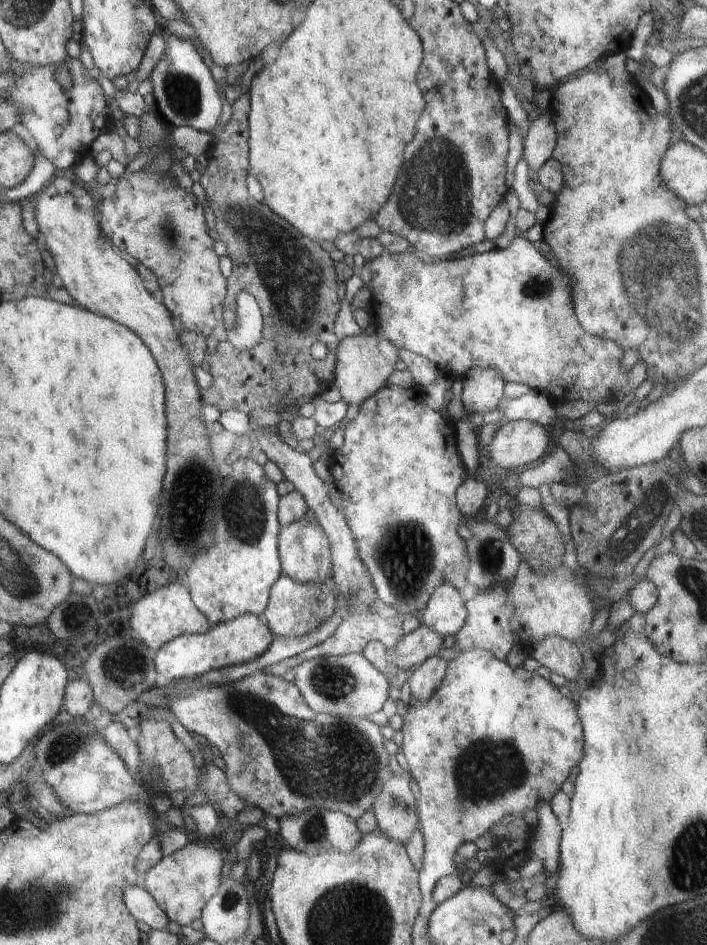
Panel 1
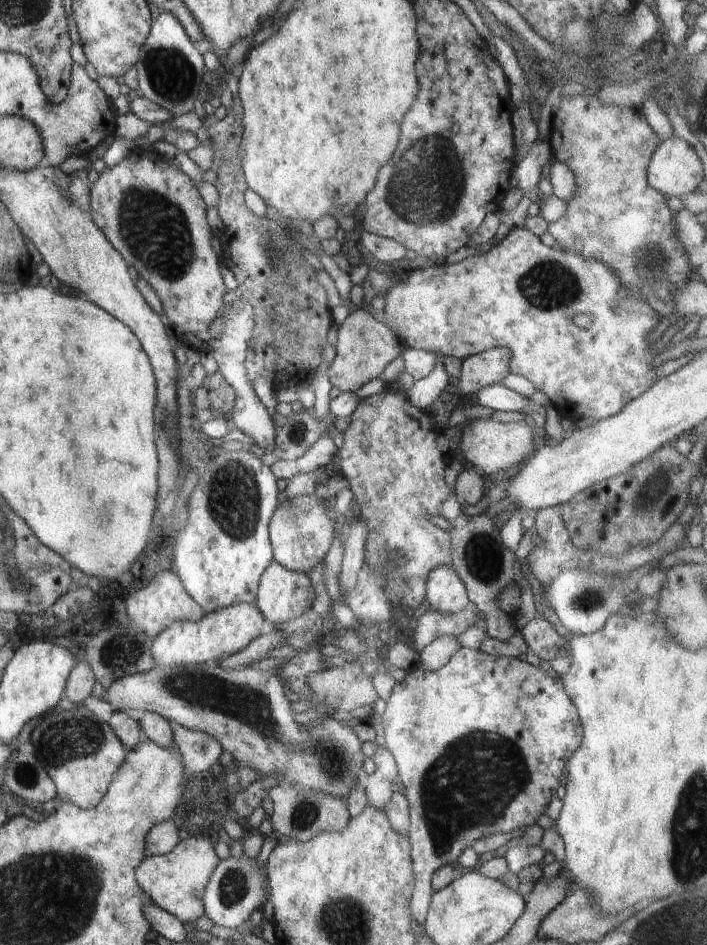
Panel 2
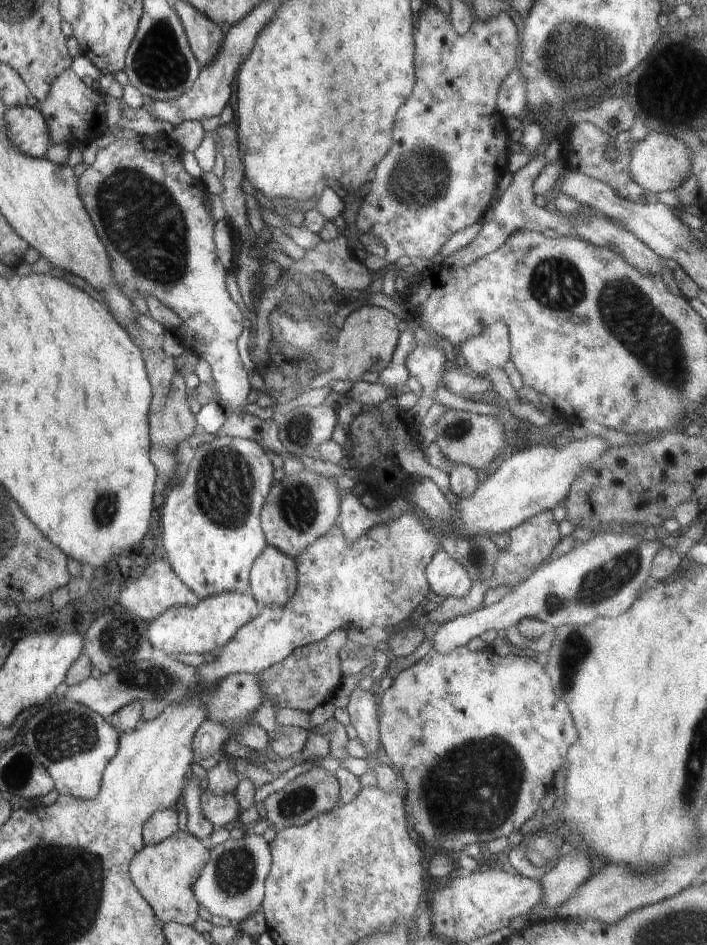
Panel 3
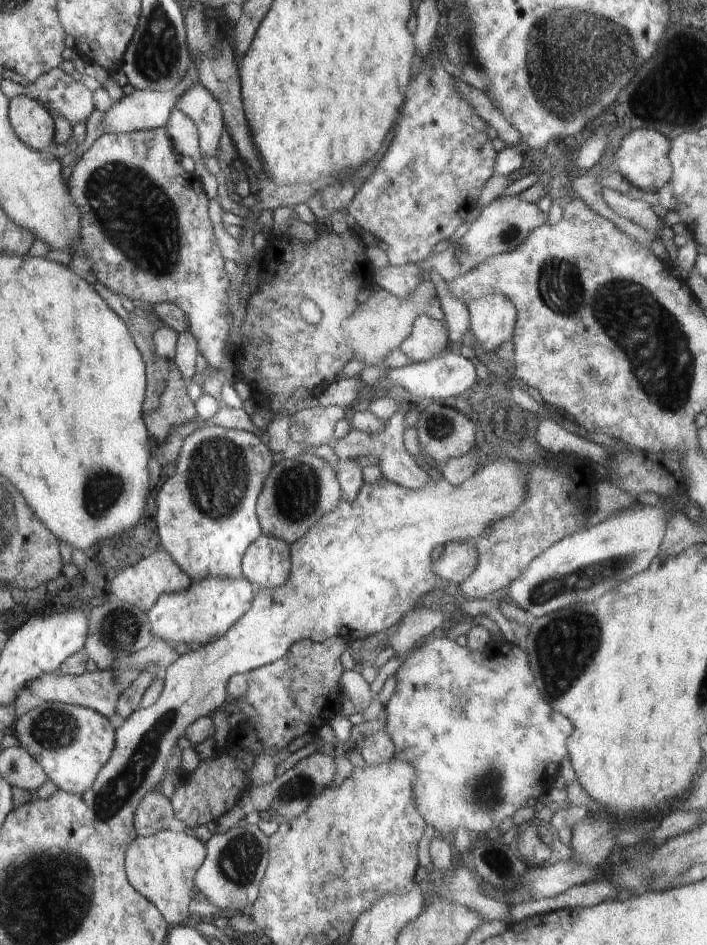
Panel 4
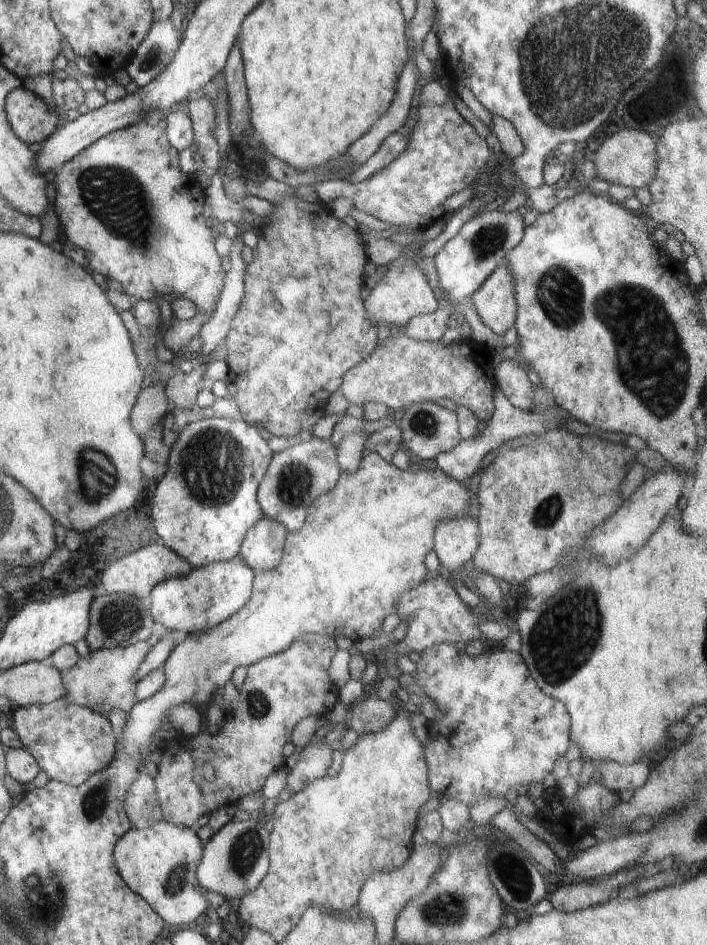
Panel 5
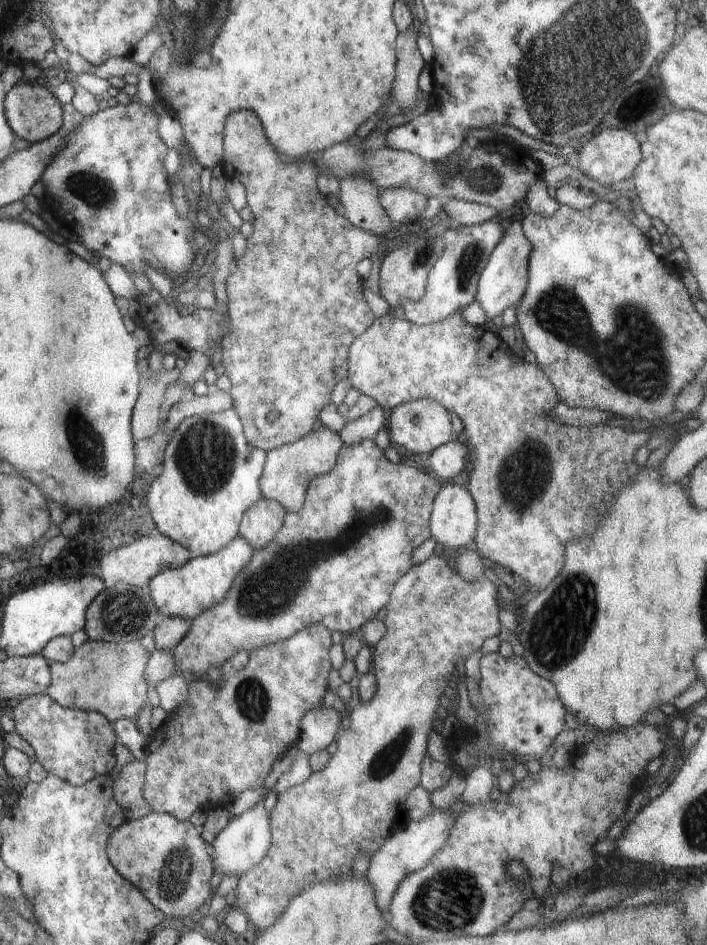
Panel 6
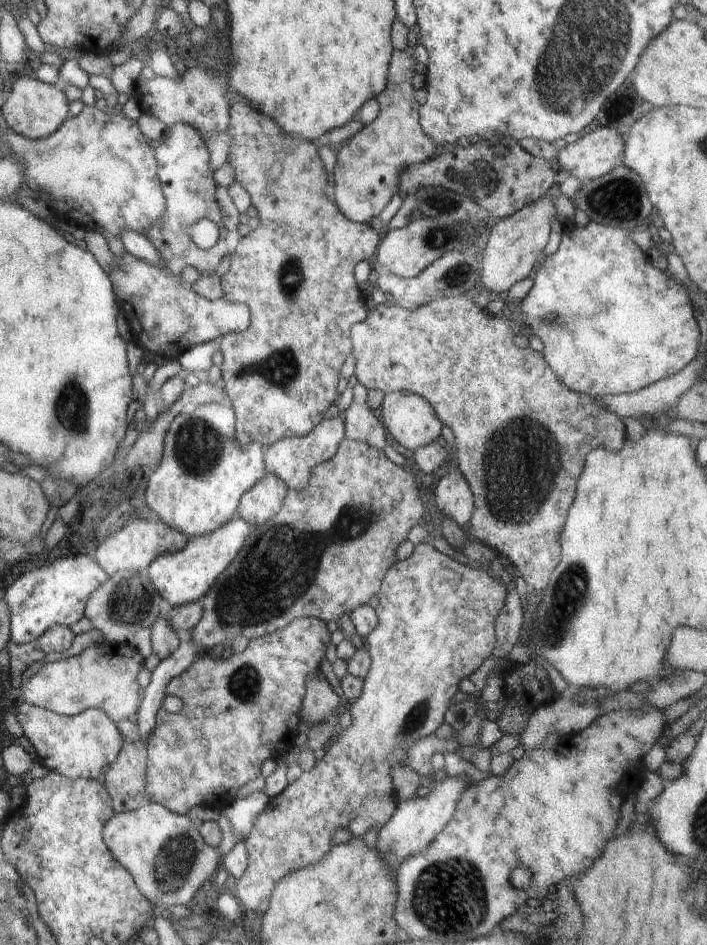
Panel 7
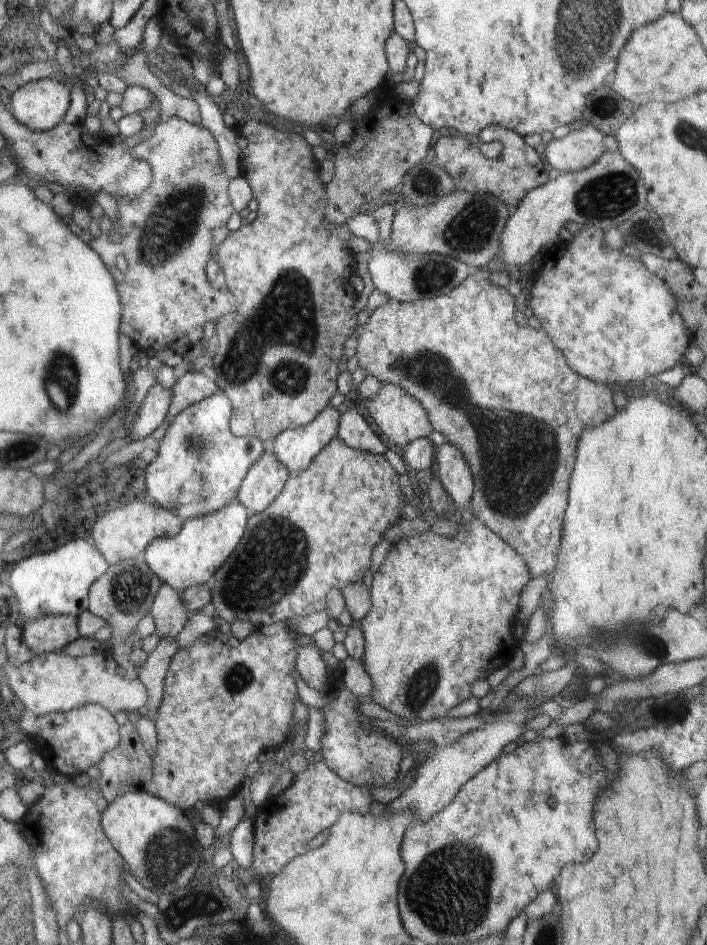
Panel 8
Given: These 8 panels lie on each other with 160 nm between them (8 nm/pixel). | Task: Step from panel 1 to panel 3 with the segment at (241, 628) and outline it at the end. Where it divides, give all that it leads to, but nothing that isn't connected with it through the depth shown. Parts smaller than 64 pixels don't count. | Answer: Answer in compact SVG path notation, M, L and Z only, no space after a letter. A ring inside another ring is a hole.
M224 592L214 598L202 599L194 607L173 607L150 623L148 638L155 651L160 650L168 655L199 654L220 652L223 646L245 625L248 620L256 618L261 605L252 594Z

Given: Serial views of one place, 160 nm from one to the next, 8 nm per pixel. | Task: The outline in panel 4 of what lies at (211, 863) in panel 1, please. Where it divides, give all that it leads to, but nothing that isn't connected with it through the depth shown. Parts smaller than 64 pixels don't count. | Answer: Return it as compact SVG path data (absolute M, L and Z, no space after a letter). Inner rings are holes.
M164 830L150 838L136 838L136 846L128 850L128 878L150 902L164 910L164 918L173 927L194 923L198 917L190 913L190 900L195 892L195 874L206 856L205 844L192 832Z

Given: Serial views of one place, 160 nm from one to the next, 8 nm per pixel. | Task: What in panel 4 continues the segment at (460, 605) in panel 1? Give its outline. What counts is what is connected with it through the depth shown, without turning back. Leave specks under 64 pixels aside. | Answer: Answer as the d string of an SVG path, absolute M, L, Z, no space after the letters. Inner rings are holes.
M448 543L443 555L431 562L441 584L463 583L476 568L478 553L475 543Z

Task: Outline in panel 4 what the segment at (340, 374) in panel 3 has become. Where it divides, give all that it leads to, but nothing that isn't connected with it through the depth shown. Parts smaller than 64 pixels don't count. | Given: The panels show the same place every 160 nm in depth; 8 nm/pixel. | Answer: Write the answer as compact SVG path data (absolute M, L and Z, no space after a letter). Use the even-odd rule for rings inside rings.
M427 276L416 287L410 299L401 299L382 288L374 292L363 304L356 305L354 312L342 321L342 335L347 339L347 345L351 346L352 350L362 350L362 362L366 365L382 364L384 358L408 338L414 319L422 314L445 323L434 283Z

